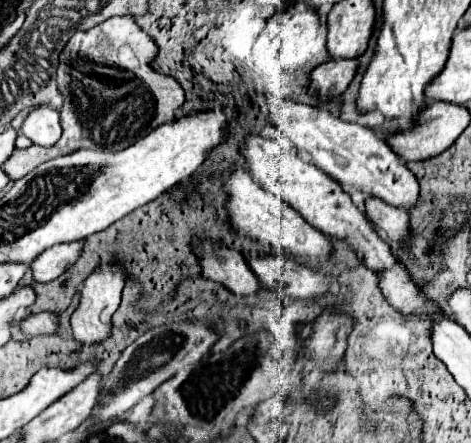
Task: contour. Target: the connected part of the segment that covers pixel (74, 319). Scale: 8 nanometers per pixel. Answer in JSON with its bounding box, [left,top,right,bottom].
[70,265,124,345]

